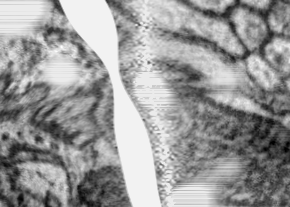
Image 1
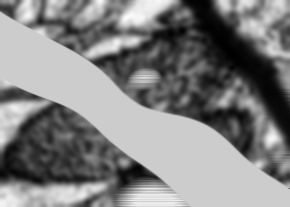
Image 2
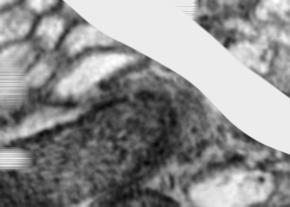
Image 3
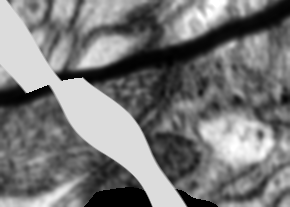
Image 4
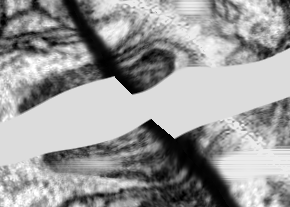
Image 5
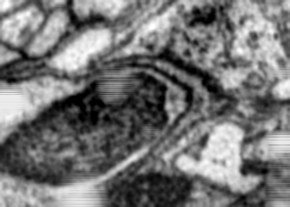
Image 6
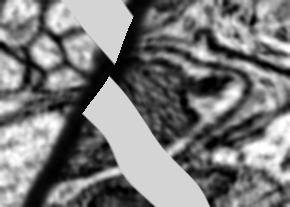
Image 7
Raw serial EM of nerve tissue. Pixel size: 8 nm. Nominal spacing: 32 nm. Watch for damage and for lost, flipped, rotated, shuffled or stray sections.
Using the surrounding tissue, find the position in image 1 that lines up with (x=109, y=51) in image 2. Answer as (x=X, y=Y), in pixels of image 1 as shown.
(x=242, y=106)

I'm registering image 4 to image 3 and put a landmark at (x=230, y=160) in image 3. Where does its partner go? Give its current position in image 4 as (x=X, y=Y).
(x=231, y=104)

